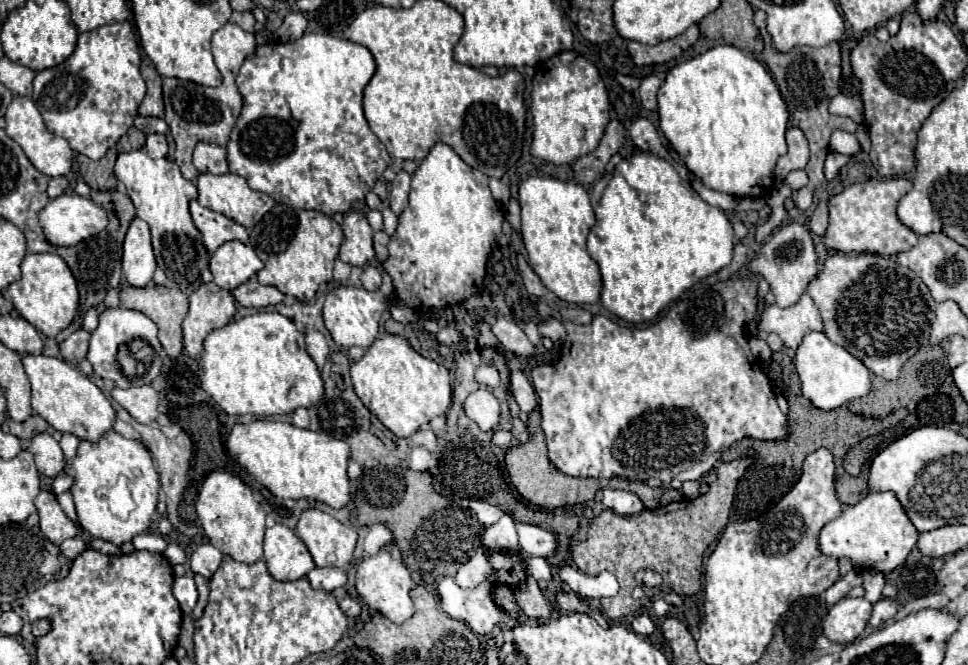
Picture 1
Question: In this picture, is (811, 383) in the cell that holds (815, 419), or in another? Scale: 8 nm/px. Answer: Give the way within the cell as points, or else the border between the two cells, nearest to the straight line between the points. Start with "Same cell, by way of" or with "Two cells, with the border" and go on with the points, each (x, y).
Two cells, with the border (792, 354), (796, 372), (800, 377), (802, 396), (810, 400), (814, 408), (828, 411), (847, 405)

